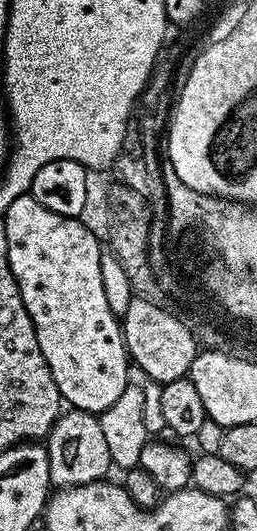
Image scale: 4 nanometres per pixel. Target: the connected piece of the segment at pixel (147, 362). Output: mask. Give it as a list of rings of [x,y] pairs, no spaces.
[[[146,297],[134,299],[126,307],[126,312],[121,312],[120,322],[122,324],[122,336],[126,342],[126,354],[133,366],[138,367],[150,379],[155,379],[158,385],[177,379],[185,379],[190,374],[190,366],[200,350],[200,344],[194,339],[191,324],[177,319],[173,310],[167,309],[160,303],[152,304]]]

